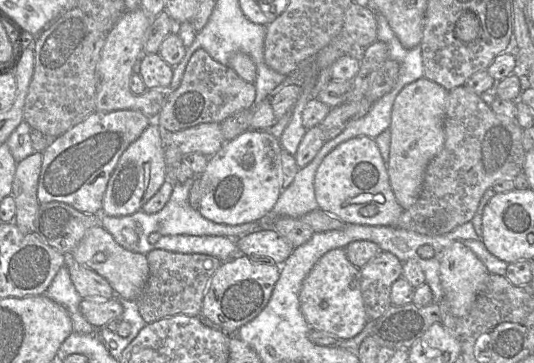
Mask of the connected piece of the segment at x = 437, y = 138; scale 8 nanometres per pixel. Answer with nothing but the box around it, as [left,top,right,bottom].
[387,78,449,209]

